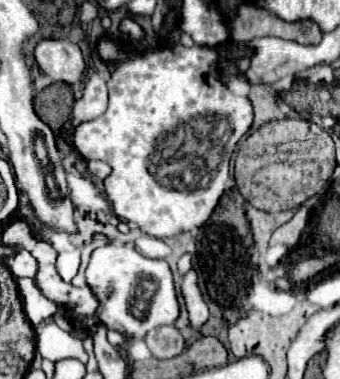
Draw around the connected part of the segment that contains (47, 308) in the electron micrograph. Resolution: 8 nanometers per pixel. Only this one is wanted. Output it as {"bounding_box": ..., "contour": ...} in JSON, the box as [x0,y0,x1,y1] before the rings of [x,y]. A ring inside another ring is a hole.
{"bounding_box":[16,277,58,327],"contour":[[[16,277],[16,285],[18,285],[20,299],[22,299],[24,315],[26,315],[28,323],[32,327],[38,327],[40,323],[44,323],[44,321],[48,321],[48,319],[54,317],[58,305],[54,301],[50,301],[48,297],[44,297],[40,293],[40,289],[34,285],[32,279]]]}

